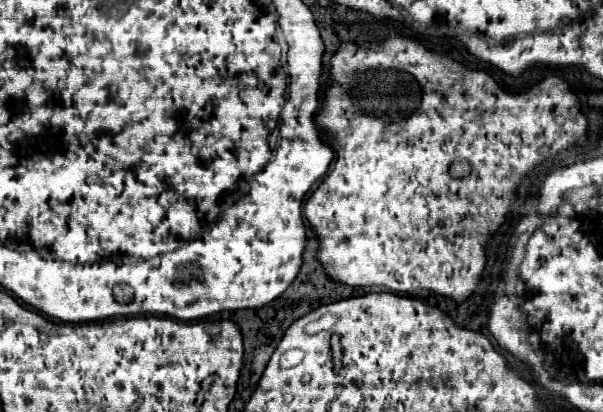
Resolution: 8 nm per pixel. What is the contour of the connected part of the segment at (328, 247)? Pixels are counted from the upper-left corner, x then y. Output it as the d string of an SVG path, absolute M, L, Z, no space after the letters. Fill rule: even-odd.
M390 35L388 41L380 45L370 47L356 47L354 43L340 45L338 53L334 55L338 59L332 59L332 87L326 89L326 105L318 113L318 125L330 135L330 145L336 149L336 163L334 169L324 177L324 181L318 185L318 189L312 193L312 197L306 201L304 213L308 223L312 225L314 233L318 235L318 259L324 267L324 271L350 287L366 287L366 285L378 285L386 287L396 293L410 293L416 289L430 289L434 293L452 297L454 301L464 301L474 287L478 285L480 273L486 263L484 245L488 241L488 235L494 233L502 223L505 223L510 212L512 201L516 197L516 187L538 161L548 159L556 155L558 151L564 151L576 143L582 143L586 139L586 117L578 109L578 97L572 93L570 85L556 77L546 77L544 81L529 85L520 91L507 91L506 87L500 87L488 73L478 73L472 69L466 69L464 65L452 61L450 57L432 53L424 49L420 43L414 43L412 39ZM458 159L470 159L472 173L466 179L452 179L448 175L448 165Z

